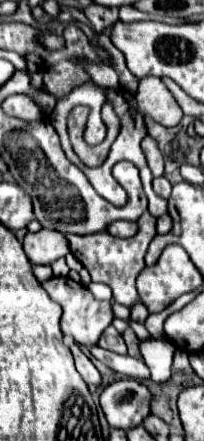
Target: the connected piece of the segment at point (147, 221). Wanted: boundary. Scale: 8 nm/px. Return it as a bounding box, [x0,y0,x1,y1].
[68,212,156,308]

